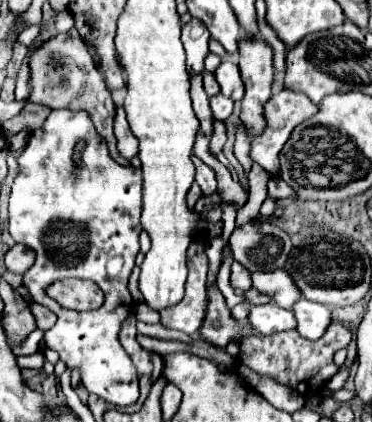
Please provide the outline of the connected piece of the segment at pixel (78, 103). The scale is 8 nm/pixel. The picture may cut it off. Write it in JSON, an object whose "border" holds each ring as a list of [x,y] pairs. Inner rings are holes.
{"border":[[[77,29],[67,33],[57,33],[29,55],[29,85],[31,85],[31,103],[45,105],[49,109],[85,109],[91,113],[97,133],[107,141],[110,155],[113,155],[121,165],[129,165],[130,161],[123,159],[115,147],[113,121],[115,121],[115,103],[111,93],[105,89],[105,81],[101,71],[97,69],[89,47],[83,45]],[[41,91],[41,93],[39,93]]]}

